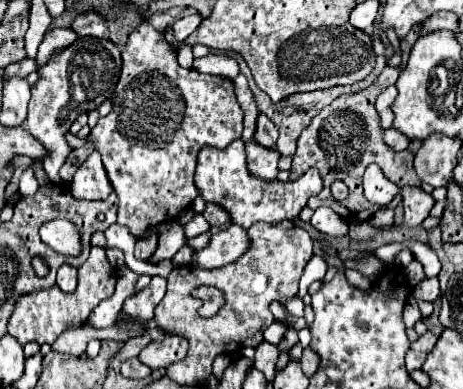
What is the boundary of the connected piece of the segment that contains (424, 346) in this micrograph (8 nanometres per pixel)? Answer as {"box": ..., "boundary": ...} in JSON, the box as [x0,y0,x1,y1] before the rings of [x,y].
{"box":[405,331,437,373],"boundary":[[[427,331],[425,335],[421,335],[421,337],[411,345],[411,349],[407,351],[407,359],[405,359],[405,367],[407,367],[409,373],[415,371],[415,369],[421,369],[421,365],[423,365],[427,353],[431,351],[431,347],[433,347],[435,343],[437,343],[437,337],[435,337],[431,331]]]}

